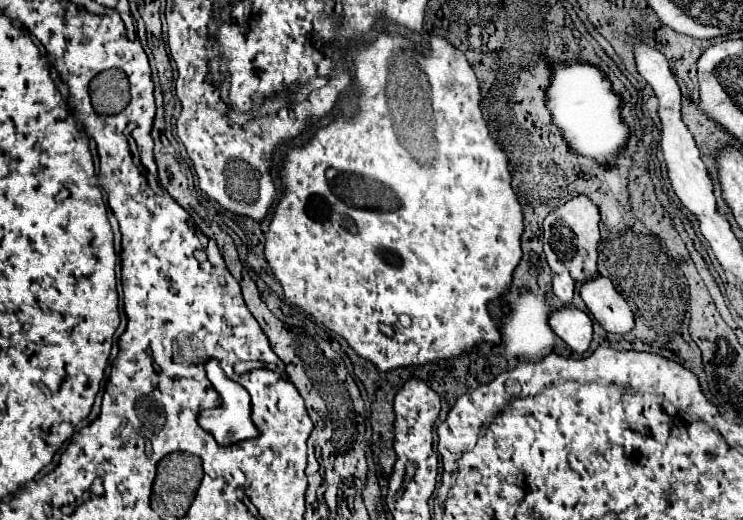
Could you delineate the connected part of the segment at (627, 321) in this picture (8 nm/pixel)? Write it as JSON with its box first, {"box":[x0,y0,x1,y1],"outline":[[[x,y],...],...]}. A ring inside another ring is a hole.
{"box":[581,278,633,334],"outline":[[[593,278],[581,286],[581,298],[605,332],[625,334],[633,328],[633,312],[609,278]]]}

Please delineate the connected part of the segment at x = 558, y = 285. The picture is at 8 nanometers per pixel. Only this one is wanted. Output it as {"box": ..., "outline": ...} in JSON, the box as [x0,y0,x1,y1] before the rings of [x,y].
{"box":[553,272,575,306],"outline":[[[567,272],[557,274],[557,276],[553,278],[553,292],[555,292],[555,296],[563,302],[563,306],[571,306],[573,288],[575,288],[575,280],[573,280]]]}

